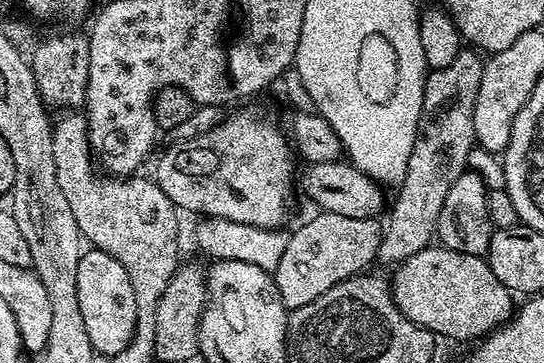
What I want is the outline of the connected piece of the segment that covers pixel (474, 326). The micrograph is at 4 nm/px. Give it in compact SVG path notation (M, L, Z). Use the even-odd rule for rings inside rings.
M429 247L410 256L395 272L390 284L396 306L414 323L441 338L475 342L500 328L514 312L512 290L498 283L484 257Z

